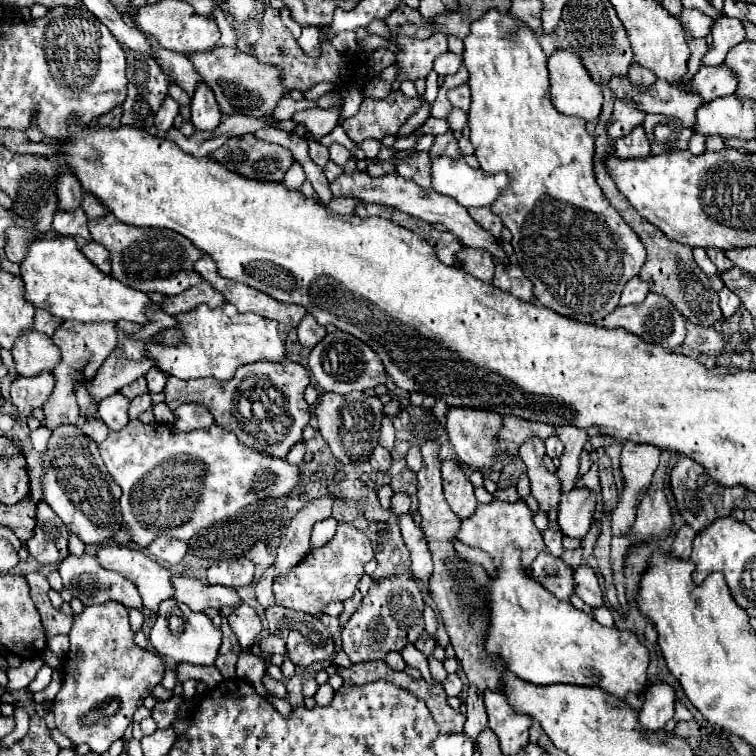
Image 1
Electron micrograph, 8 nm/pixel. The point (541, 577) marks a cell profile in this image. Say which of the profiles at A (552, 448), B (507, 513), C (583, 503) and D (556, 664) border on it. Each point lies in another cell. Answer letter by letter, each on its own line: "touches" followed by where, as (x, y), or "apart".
A: apart
B: touches (535, 558)
C: apart
D: touches (544, 587)

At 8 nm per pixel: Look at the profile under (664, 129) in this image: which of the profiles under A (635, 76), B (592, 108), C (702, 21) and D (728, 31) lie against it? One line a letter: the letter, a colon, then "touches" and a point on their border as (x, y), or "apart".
A: apart
B: apart
C: apart
D: apart

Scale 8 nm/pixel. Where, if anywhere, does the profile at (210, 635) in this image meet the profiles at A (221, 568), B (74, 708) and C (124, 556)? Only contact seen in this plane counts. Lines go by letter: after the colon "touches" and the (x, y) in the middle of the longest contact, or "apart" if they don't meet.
A: apart
B: touches (157, 653)
C: touches (163, 601)

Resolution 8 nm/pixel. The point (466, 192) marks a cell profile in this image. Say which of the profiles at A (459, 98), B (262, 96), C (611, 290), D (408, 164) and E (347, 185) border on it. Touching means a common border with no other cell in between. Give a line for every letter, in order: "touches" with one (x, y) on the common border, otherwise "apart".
A: apart
B: apart
C: touches (496, 173)
D: touches (431, 173)
E: touches (450, 197)

